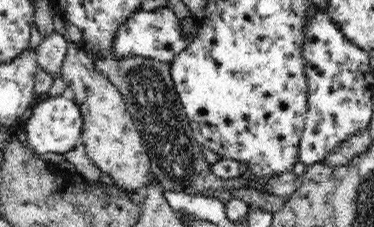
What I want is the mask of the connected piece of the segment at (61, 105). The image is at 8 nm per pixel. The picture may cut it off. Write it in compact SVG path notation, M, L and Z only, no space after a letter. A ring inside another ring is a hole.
M69 94L48 97L38 104L34 104L26 118L24 130L27 144L30 150L38 156L48 154L48 152L63 154L63 152L72 150L80 142L82 115L76 101Z

